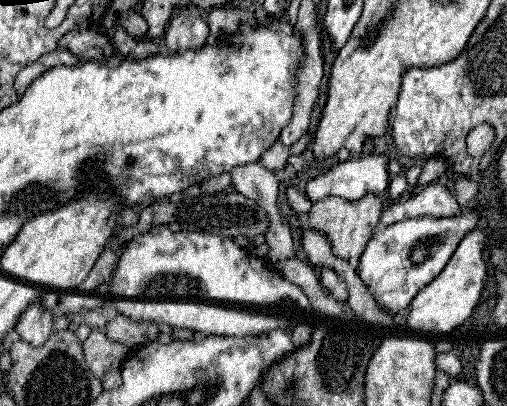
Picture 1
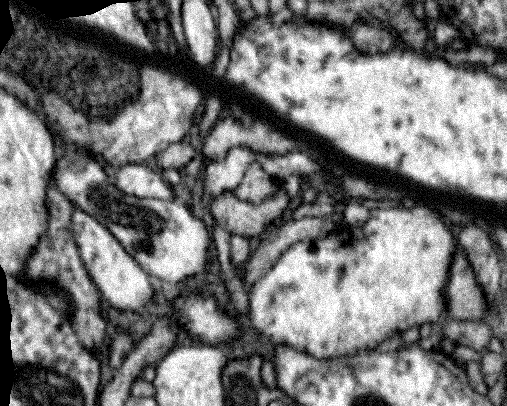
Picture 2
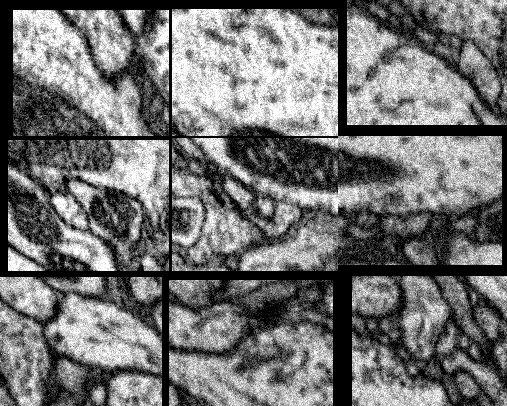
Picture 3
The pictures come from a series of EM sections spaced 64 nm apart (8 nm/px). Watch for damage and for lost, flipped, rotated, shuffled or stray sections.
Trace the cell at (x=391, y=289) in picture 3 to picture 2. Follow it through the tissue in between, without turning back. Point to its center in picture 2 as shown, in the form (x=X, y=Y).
(x=465, y=300)

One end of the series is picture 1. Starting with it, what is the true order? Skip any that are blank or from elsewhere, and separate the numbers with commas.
1, 2, 3

